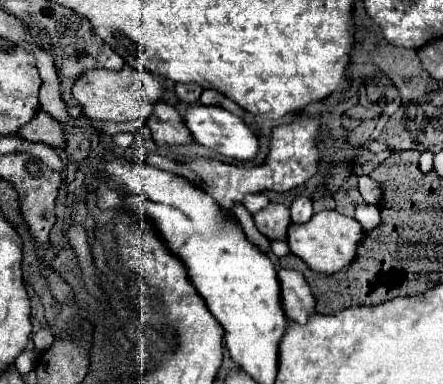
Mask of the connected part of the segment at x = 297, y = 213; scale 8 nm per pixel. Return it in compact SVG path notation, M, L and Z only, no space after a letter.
M302 194L302 196L296 196L292 206L290 206L290 214L292 214L292 222L294 224L302 224L302 222L308 222L310 216L314 214L312 212L312 200L310 196Z

